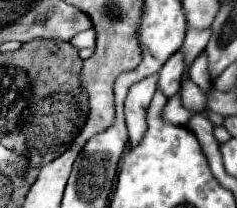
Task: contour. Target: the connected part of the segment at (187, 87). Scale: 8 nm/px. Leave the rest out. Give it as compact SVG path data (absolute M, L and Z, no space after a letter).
M182 81L182 103L188 109L202 111L206 105L206 95L200 91L200 87L194 81Z

